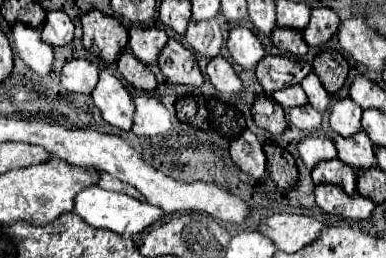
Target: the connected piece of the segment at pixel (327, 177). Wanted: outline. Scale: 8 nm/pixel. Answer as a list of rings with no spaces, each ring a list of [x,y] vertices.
[[[328,160],[328,162],[320,162],[318,166],[314,166],[312,180],[314,184],[322,184],[322,182],[338,184],[346,190],[346,194],[354,194],[356,190],[356,172],[340,160]]]

